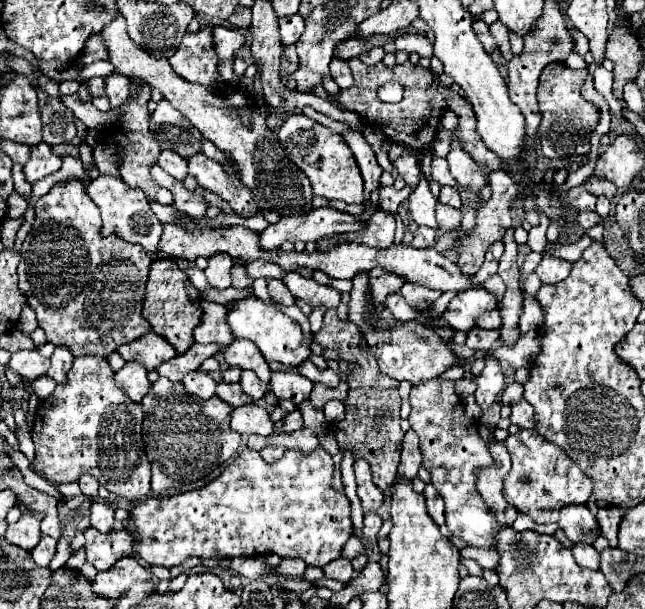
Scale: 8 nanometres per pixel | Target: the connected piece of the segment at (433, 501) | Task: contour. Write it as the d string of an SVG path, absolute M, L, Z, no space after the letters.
M427 484L425 486L425 498L427 498L427 510L429 510L429 516L439 524L443 526L445 524L445 508L443 508L443 500L439 496L439 492L433 488L433 484Z

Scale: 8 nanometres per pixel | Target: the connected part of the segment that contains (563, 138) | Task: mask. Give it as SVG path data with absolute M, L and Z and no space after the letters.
M549 64L539 78L537 88L537 102L541 112L541 126L539 138L541 148L547 158L571 158L571 156L585 156L591 150L589 134L599 122L599 110L589 104L581 96L581 84L587 76L587 70L569 70L565 64Z

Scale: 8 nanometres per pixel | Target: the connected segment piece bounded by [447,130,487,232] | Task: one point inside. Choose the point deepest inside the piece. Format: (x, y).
(469, 174)

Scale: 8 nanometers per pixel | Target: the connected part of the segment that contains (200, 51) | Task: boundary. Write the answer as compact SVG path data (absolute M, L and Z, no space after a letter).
M209 24L207 28L199 32L187 32L183 36L181 46L169 60L173 70L189 80L203 86L219 88L223 84L221 76L217 76L217 52L213 52L213 28L215 24Z

